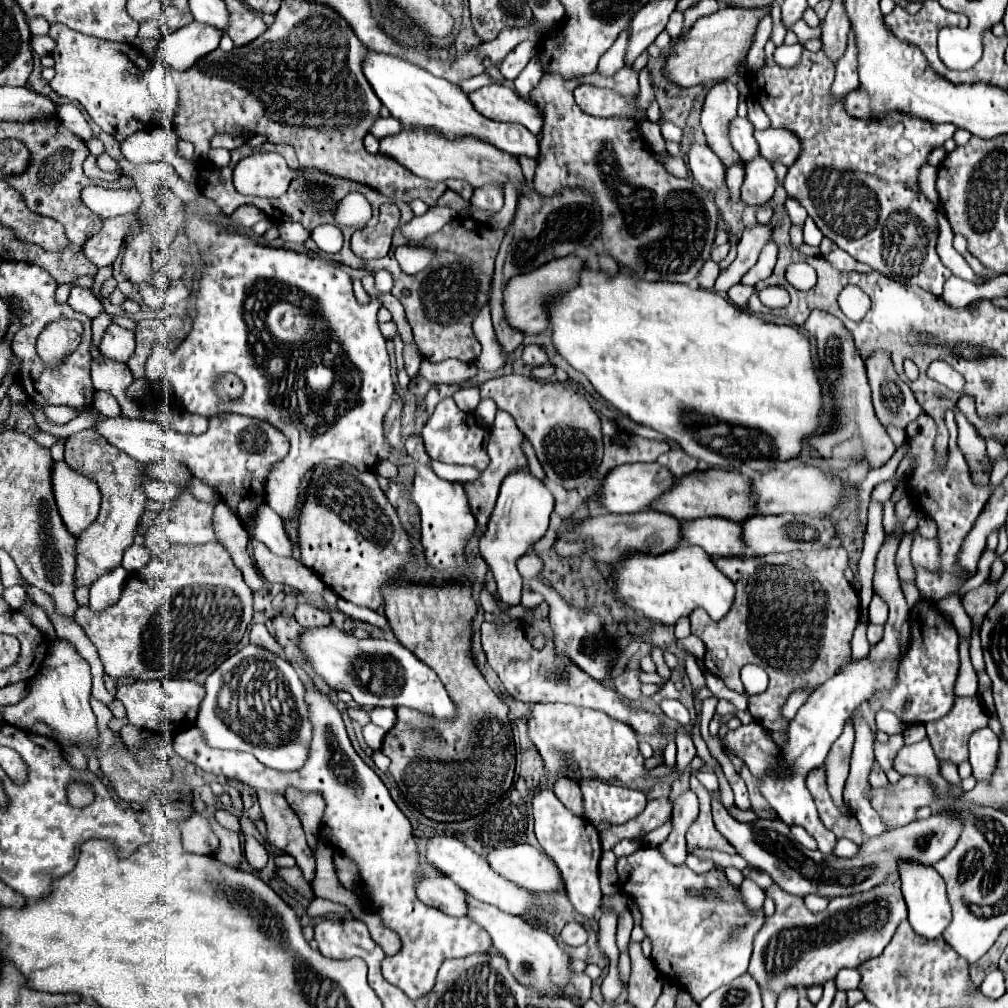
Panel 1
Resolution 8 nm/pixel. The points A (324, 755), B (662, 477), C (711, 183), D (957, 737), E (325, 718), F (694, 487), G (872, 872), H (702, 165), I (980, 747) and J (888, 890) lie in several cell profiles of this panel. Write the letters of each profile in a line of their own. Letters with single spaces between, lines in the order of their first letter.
A E
B
C H
D
F
G
I
J

